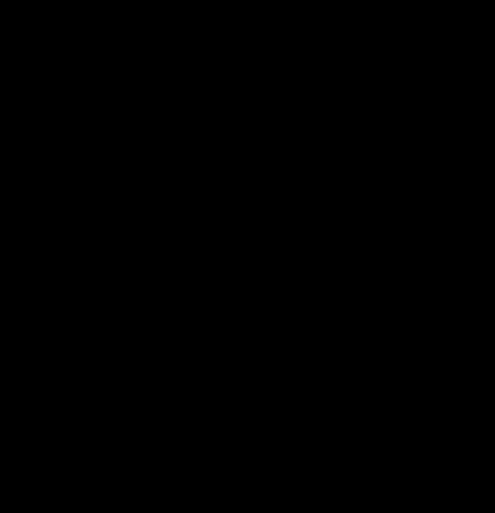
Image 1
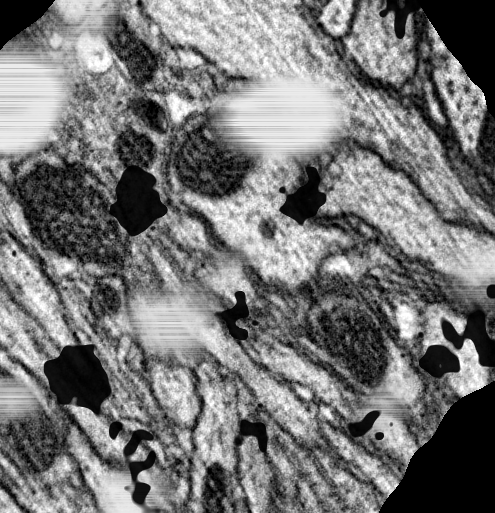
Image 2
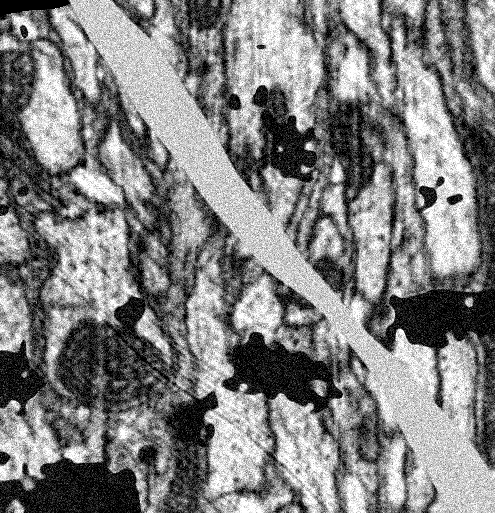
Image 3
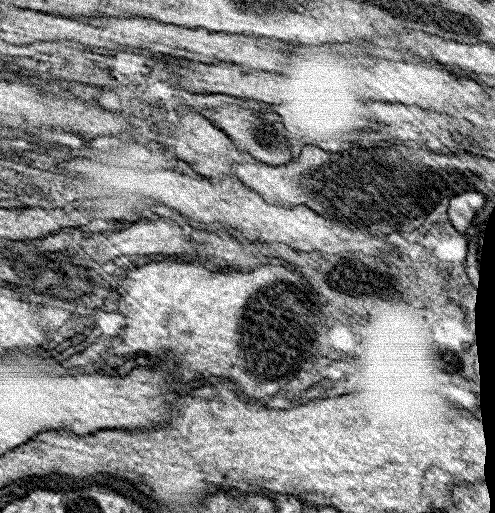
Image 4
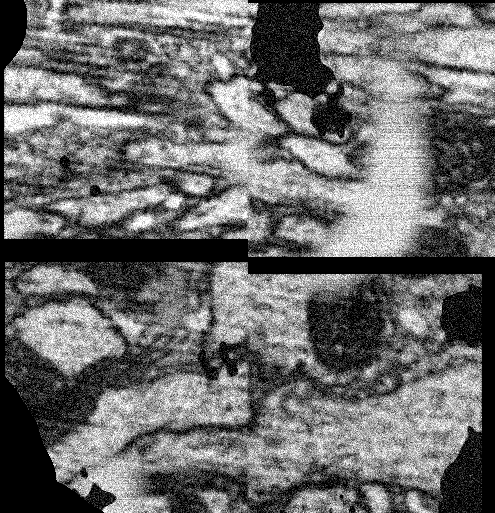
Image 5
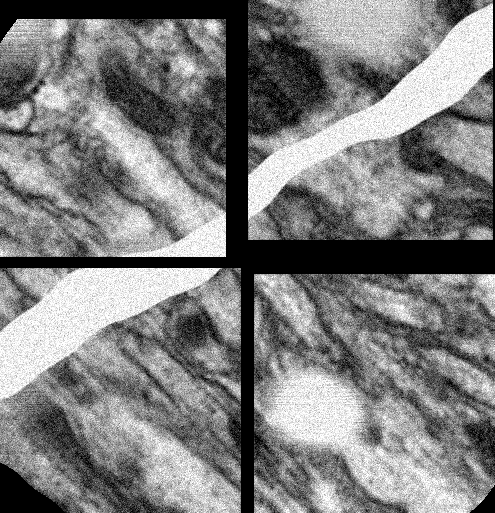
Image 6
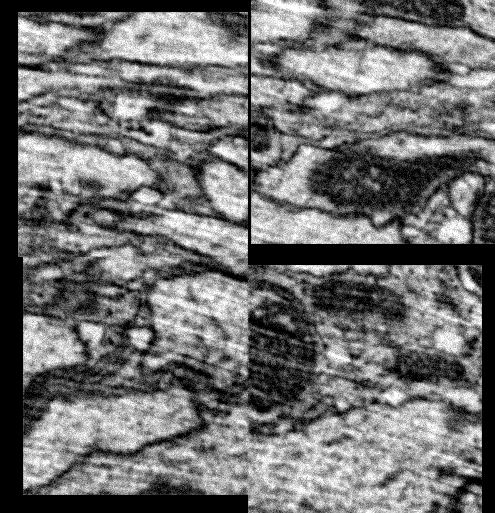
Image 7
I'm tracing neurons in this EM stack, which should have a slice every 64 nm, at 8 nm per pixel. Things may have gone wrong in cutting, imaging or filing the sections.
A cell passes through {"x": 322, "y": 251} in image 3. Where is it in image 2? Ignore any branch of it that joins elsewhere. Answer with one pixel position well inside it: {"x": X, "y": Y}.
{"x": 108, "y": 299}

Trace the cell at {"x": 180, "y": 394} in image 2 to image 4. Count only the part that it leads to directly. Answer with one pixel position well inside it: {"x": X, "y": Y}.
{"x": 211, "y": 153}

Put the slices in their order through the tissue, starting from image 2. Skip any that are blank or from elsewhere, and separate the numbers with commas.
2, 5, 4, 7, 6, 3

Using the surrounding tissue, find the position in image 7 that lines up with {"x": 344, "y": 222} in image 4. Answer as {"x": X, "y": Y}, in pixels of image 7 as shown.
{"x": 347, "y": 217}

